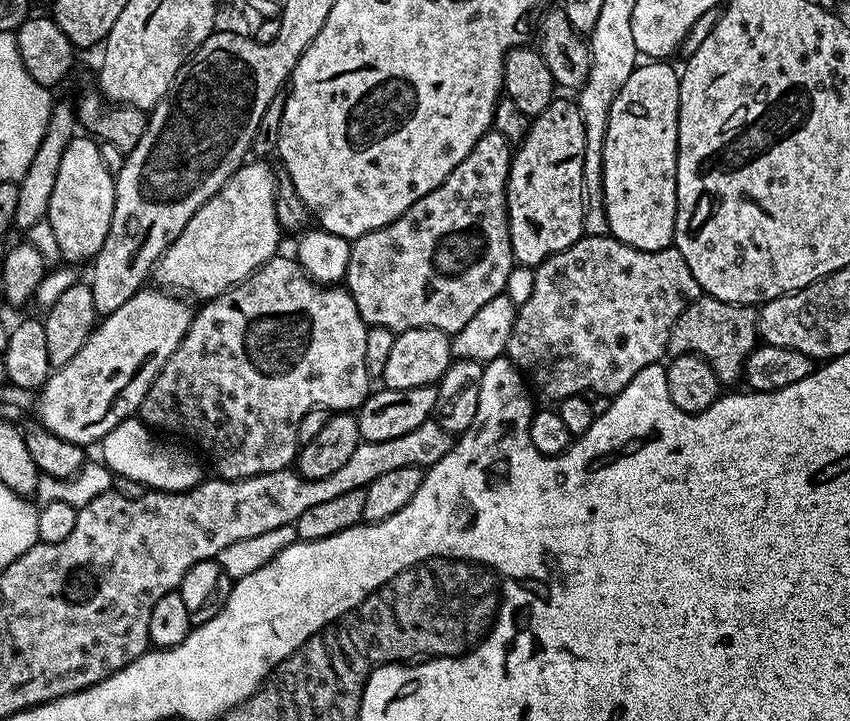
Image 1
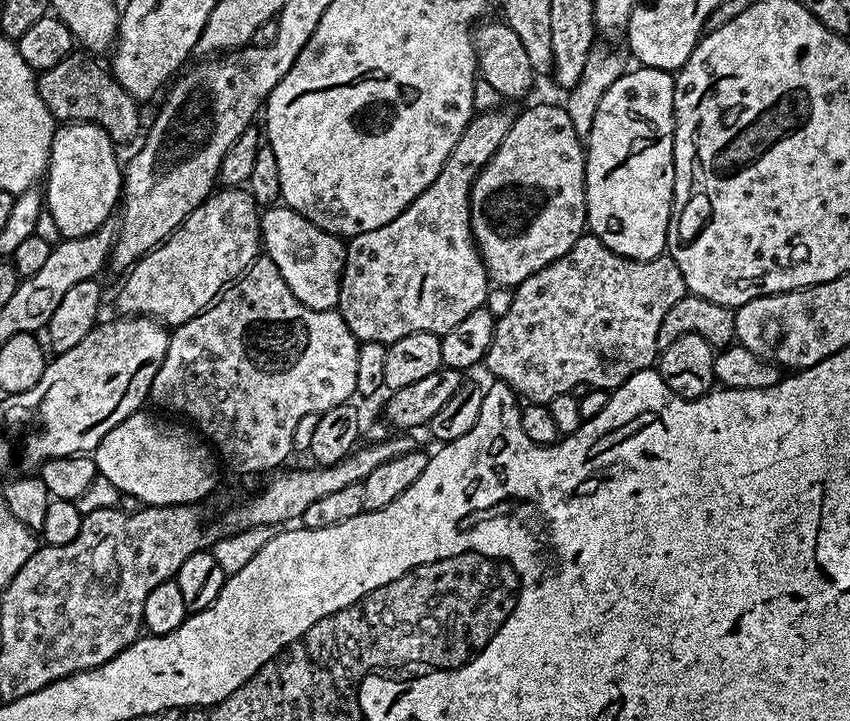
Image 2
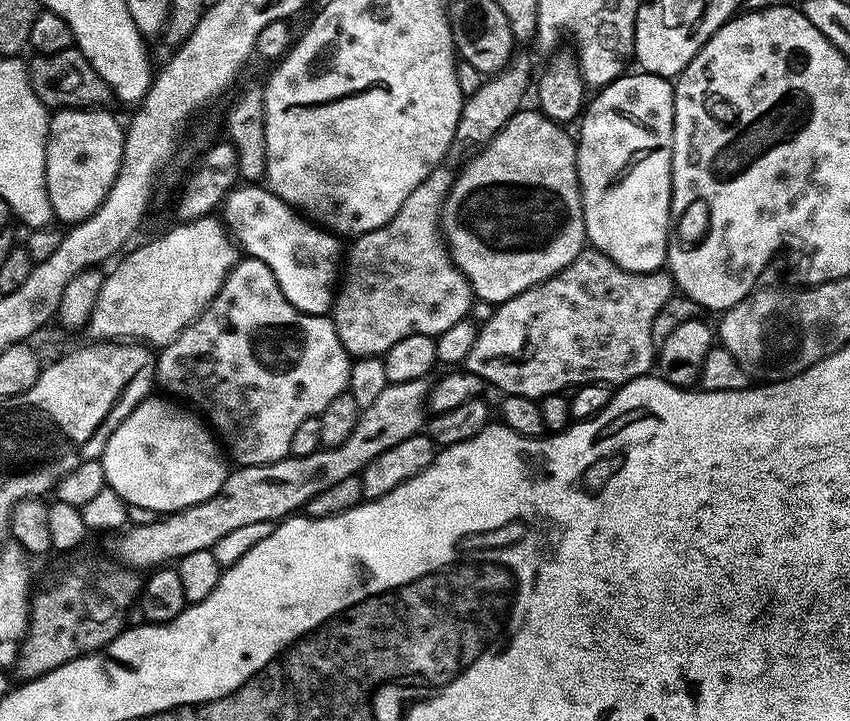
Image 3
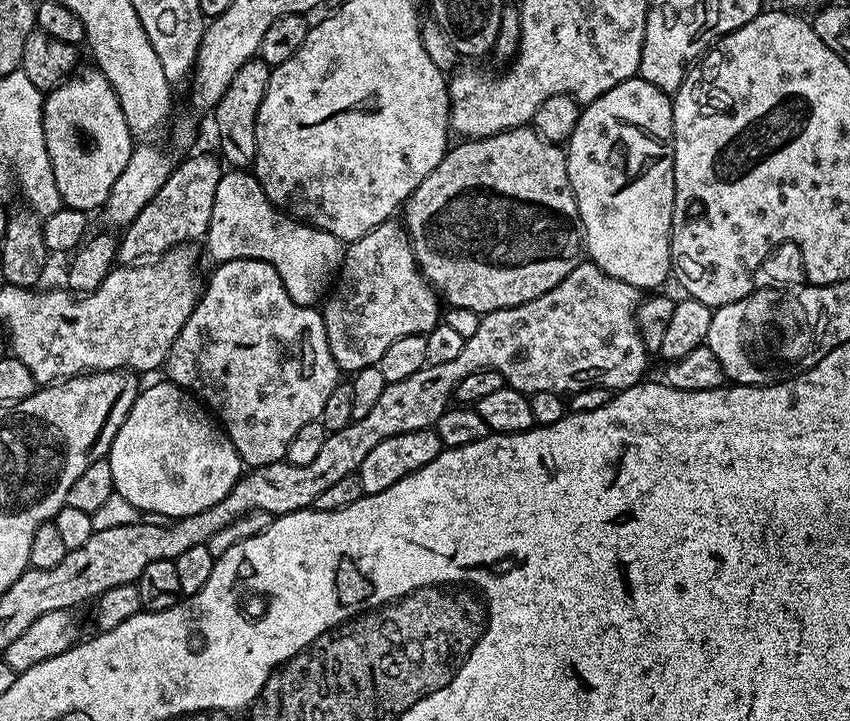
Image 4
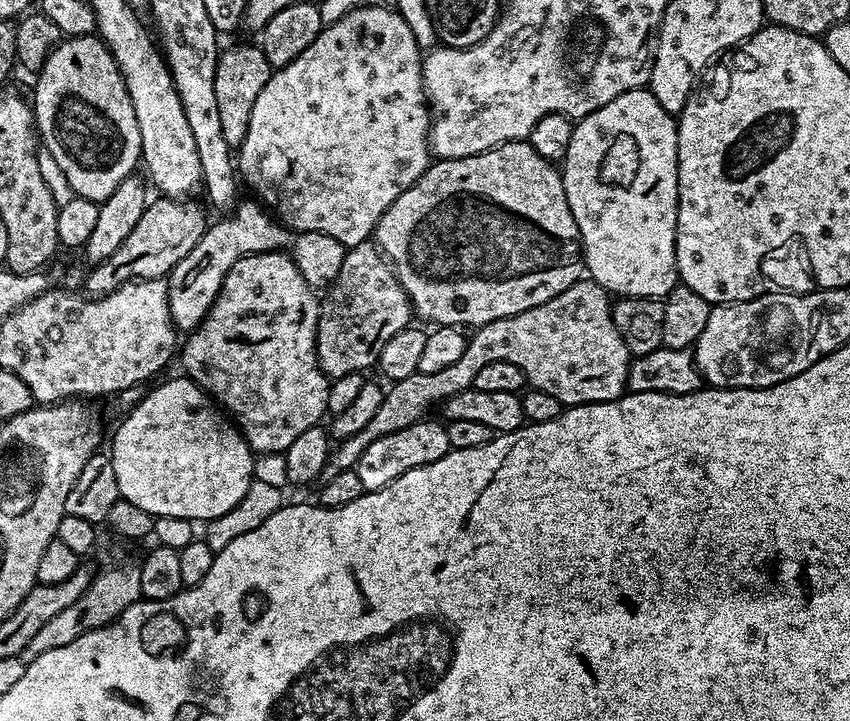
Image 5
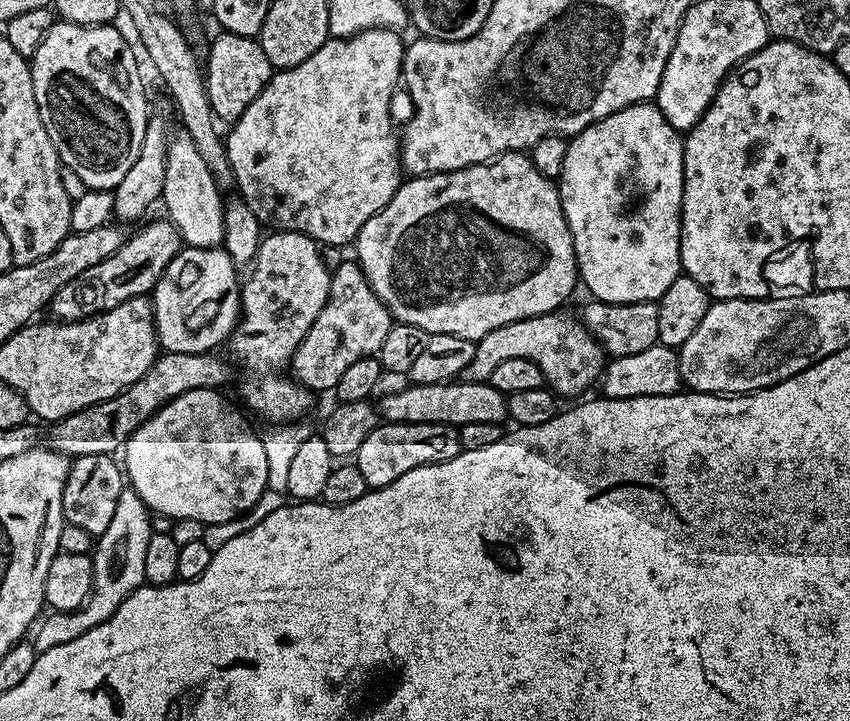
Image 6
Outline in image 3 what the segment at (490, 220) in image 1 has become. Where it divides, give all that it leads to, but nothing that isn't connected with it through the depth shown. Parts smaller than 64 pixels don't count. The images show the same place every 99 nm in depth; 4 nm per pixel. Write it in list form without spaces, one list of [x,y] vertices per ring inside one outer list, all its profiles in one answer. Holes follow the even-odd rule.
[[[520,54],[513,55],[512,61],[504,67],[501,72],[496,72],[492,76],[485,79],[482,86],[478,86],[478,90],[467,93],[464,105],[462,106],[462,114],[460,115],[460,121],[456,127],[456,136],[452,140],[452,146],[448,150],[446,164],[447,166],[441,166],[436,168],[430,173],[427,178],[421,182],[418,186],[418,190],[414,190],[410,194],[410,198],[406,198],[406,202],[402,202],[402,210],[398,210],[398,214],[394,214],[394,218],[390,218],[390,222],[386,222],[386,226],[382,226],[378,230],[370,230],[364,232],[361,236],[355,237],[351,241],[352,249],[347,249],[346,263],[342,268],[342,279],[338,284],[338,291],[334,296],[334,303],[330,309],[330,319],[336,328],[338,338],[342,342],[342,346],[348,351],[349,357],[359,358],[361,356],[380,356],[381,354],[388,352],[390,346],[394,346],[394,342],[398,342],[402,338],[406,338],[410,334],[422,334],[423,336],[431,336],[433,338],[441,336],[446,330],[450,330],[450,326],[454,326],[454,322],[465,319],[469,315],[471,306],[474,301],[472,295],[472,288],[468,285],[468,279],[463,276],[456,268],[456,263],[453,262],[452,257],[448,255],[447,247],[444,243],[443,235],[440,231],[440,207],[444,204],[444,199],[448,196],[448,191],[452,189],[452,184],[456,180],[457,169],[461,167],[475,153],[477,150],[489,144],[494,138],[494,134],[498,134],[498,130],[502,130],[502,126],[506,126],[506,122],[510,117],[518,111],[521,111],[525,107],[526,101],[524,101],[524,95],[529,95],[530,85],[534,80],[534,72],[532,76],[532,60],[528,56],[520,56]]]

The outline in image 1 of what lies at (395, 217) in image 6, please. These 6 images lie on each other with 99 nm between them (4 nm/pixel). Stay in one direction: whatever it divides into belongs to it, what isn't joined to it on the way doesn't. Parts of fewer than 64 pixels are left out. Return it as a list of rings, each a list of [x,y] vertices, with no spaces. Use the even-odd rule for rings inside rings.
[[[554,98],[542,114],[531,117],[528,133],[519,141],[512,154],[512,165],[508,171],[508,233],[512,258],[517,265],[541,264],[546,258],[566,250],[585,235],[584,230],[584,175],[582,162],[586,150],[586,126],[582,126],[580,105],[575,99]]]

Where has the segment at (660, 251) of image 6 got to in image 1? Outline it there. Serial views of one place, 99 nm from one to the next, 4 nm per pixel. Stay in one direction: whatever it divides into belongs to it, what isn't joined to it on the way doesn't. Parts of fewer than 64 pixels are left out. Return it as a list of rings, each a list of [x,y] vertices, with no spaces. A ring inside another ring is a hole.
[[[644,62],[637,66],[610,106],[602,150],[602,186],[608,230],[615,240],[638,250],[662,250],[674,244],[679,113],[680,78],[677,69],[672,69],[668,62]]]

